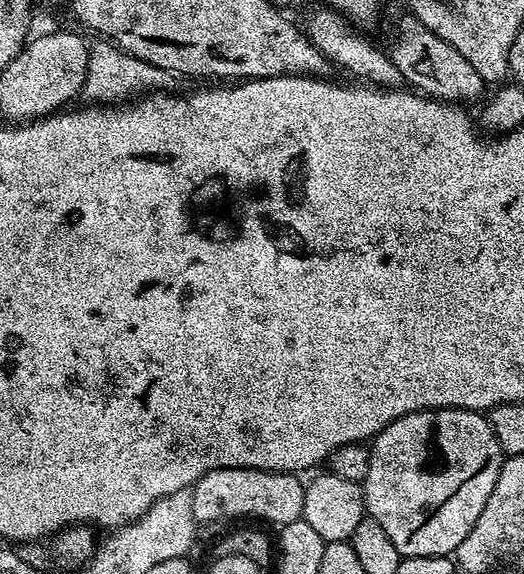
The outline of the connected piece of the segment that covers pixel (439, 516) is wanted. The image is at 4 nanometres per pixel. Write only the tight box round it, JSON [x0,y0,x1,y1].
[363,409,503,557]

